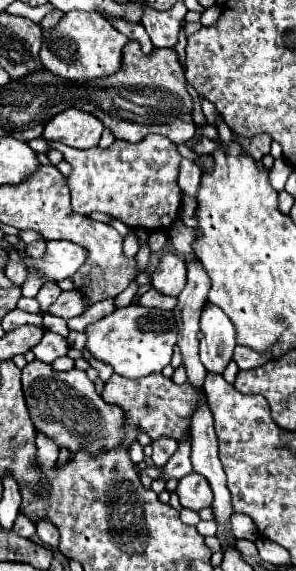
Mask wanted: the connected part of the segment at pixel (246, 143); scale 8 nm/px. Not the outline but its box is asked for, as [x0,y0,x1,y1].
[236,134,272,160]

